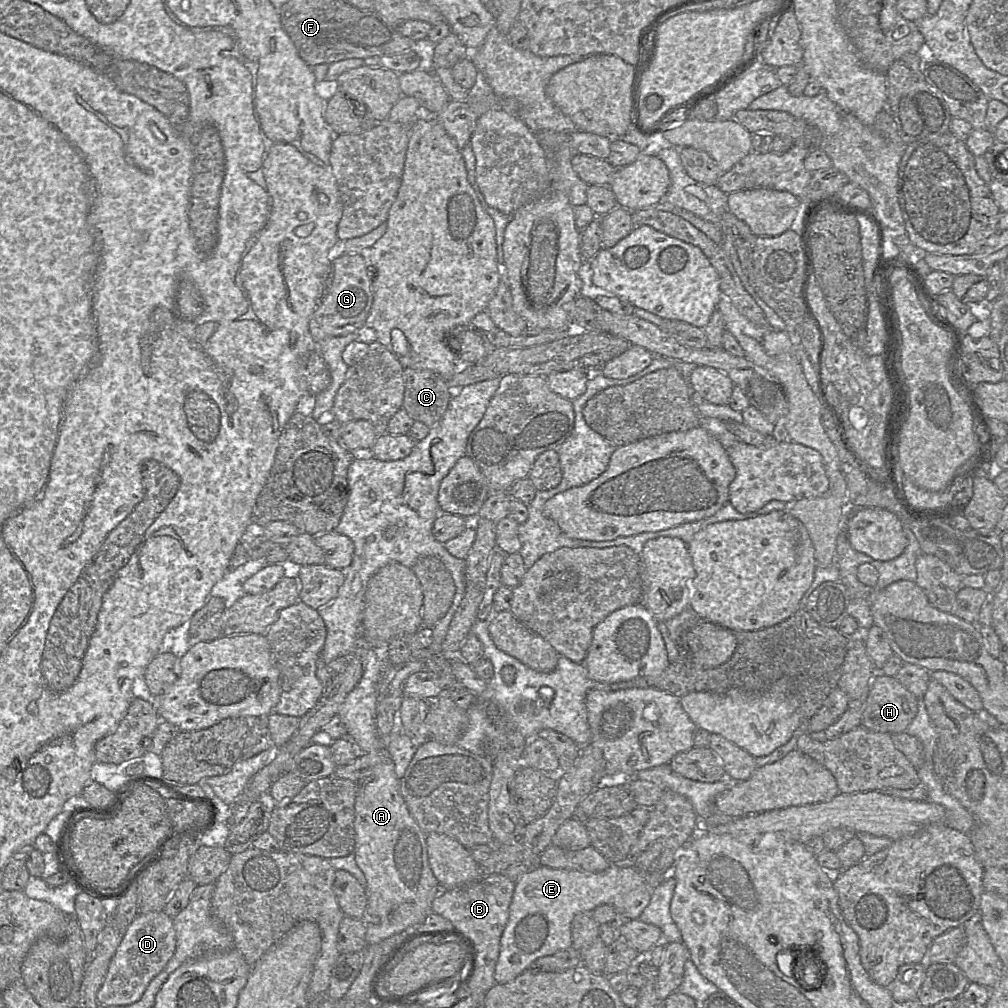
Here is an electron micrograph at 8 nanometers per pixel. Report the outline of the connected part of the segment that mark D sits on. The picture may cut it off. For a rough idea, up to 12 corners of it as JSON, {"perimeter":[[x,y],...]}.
{"perimeter":[[138,914],[97,992],[131,1005],[176,949],[173,919]]}

